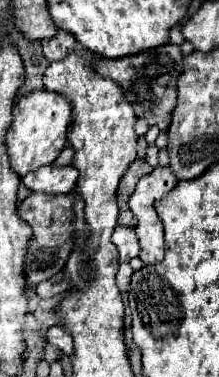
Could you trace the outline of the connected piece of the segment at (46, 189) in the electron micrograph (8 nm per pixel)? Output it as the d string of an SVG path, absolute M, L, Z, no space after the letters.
M73 165L65 167L39 167L37 171L31 171L21 177L27 189L41 191L41 193L69 193L75 189L79 181L79 171Z

